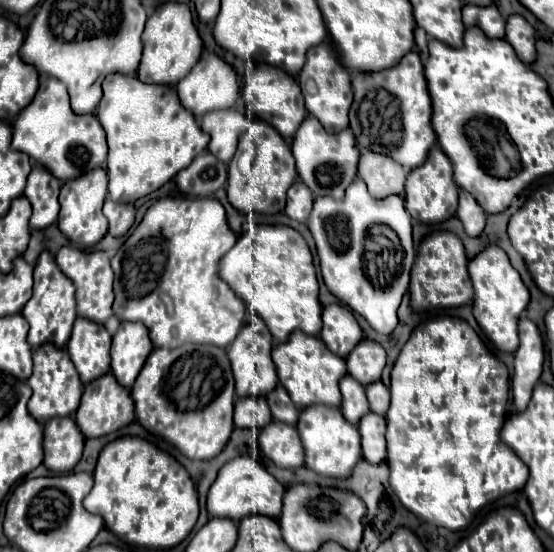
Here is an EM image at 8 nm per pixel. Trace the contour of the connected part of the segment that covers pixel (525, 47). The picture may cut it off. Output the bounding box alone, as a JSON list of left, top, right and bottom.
[506,16,536,64]

